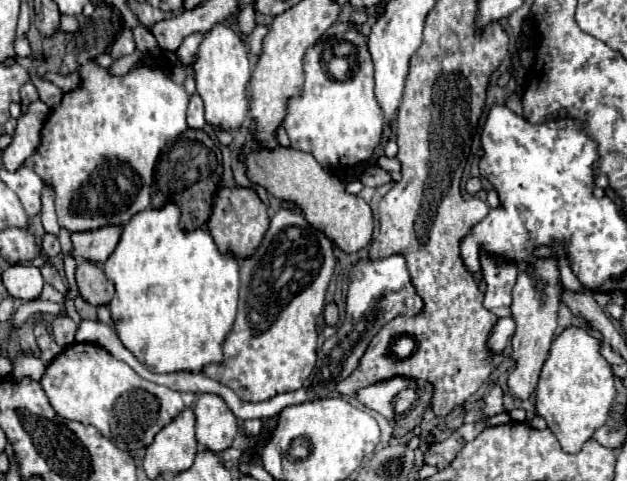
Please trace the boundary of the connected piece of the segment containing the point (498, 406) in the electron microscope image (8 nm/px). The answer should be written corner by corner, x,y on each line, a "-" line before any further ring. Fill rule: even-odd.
495,384
493,389
484,398
485,407
484,415
492,417
494,415
506,412
503,407
503,390
498,384

